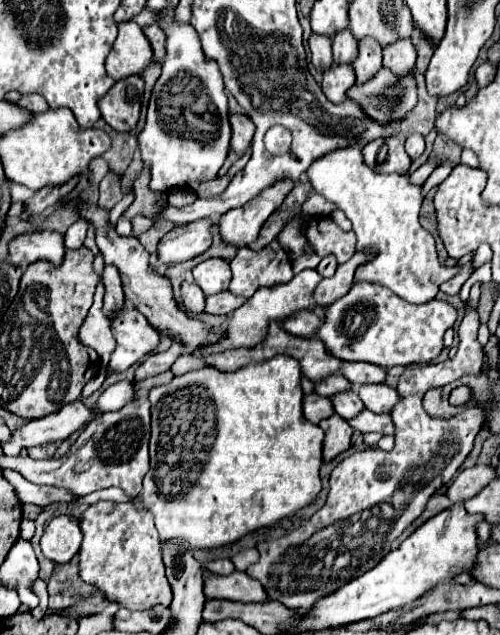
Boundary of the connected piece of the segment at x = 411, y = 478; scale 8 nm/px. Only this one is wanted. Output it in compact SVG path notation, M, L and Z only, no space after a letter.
M473 285L465 305L465 317L457 331L459 351L453 359L431 365L413 365L399 377L397 391L403 395L403 401L391 413L397 425L395 449L386 453L376 446L366 448L376 453L359 451L347 455L331 473L331 491L325 505L289 535L257 545L261 559L251 565L247 573L261 581L271 601L279 601L291 609L311 611L315 601L373 569L391 551L391 543L405 531L405 527L423 513L429 497L453 479L473 449L476 435L483 427L483 413L481 409L471 407L447 421L433 419L423 411L421 399L425 391L433 387L481 371L483 347L477 341L477 307L479 285Z

